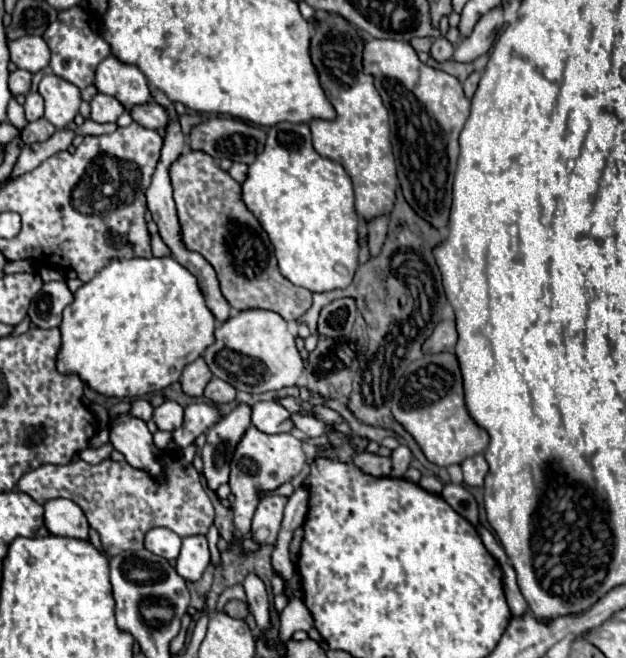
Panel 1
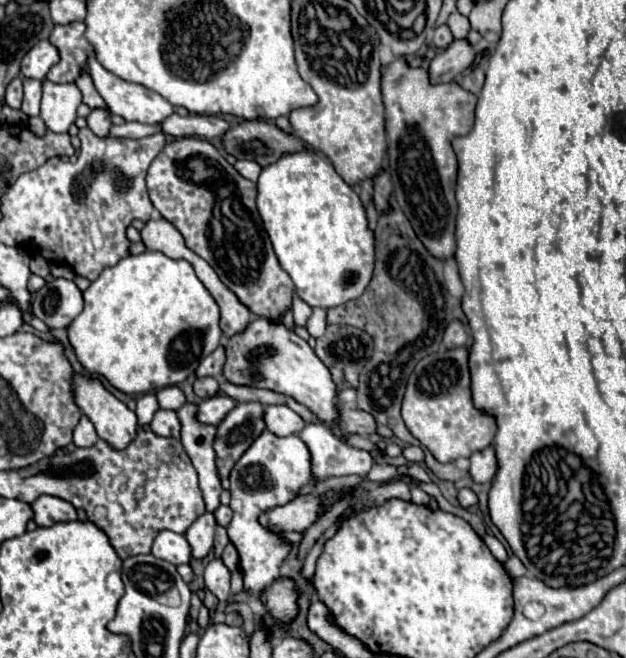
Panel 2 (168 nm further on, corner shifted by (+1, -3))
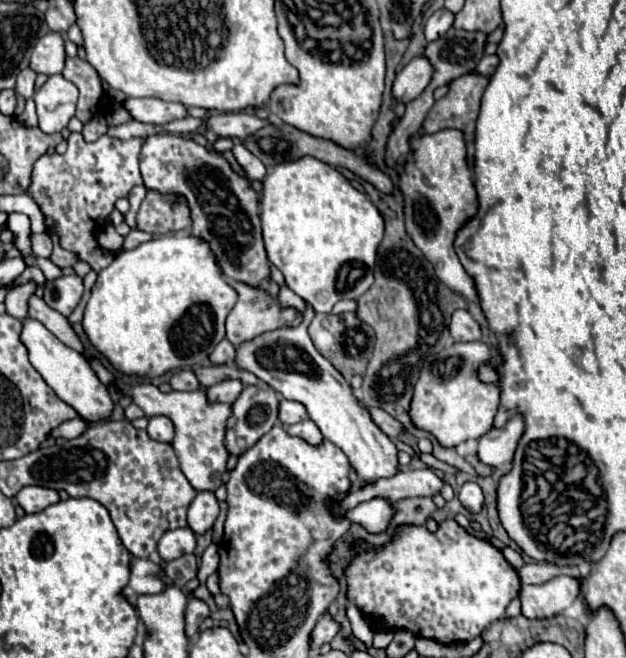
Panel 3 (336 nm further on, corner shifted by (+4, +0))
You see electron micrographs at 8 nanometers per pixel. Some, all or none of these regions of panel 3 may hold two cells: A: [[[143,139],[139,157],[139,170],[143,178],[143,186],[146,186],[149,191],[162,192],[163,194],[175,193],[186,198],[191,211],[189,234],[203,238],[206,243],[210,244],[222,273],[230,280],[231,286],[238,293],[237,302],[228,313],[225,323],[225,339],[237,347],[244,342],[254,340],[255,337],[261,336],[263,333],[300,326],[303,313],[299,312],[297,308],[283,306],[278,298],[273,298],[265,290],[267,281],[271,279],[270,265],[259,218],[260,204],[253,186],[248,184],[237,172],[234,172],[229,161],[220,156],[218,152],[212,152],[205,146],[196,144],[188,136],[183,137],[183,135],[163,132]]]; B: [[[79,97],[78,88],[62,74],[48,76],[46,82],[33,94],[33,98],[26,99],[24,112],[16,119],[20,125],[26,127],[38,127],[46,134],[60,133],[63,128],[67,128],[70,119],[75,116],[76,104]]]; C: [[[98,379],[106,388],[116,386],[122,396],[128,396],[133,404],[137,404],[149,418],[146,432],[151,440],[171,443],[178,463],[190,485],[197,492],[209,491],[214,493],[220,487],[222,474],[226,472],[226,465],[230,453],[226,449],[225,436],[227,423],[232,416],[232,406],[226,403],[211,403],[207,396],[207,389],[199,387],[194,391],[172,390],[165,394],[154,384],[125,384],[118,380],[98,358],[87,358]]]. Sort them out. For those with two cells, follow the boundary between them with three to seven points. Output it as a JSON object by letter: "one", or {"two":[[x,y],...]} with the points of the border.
{"A":{"two":[[230,280],[232,278],[256,287],[264,287]]},"B":{"two":[[33,98],[35,112],[37,126]]},"C":{"two":[[149,418],[154,415],[164,415],[173,424],[174,432],[171,443]]}}

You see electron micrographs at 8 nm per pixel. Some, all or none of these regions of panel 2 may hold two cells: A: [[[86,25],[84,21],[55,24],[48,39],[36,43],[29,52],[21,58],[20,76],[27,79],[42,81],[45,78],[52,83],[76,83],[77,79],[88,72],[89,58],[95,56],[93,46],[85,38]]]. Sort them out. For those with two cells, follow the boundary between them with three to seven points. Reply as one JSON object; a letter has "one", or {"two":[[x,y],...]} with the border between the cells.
{"A":{"two":[[47,40],[55,47],[59,57],[49,69],[46,77]]}}

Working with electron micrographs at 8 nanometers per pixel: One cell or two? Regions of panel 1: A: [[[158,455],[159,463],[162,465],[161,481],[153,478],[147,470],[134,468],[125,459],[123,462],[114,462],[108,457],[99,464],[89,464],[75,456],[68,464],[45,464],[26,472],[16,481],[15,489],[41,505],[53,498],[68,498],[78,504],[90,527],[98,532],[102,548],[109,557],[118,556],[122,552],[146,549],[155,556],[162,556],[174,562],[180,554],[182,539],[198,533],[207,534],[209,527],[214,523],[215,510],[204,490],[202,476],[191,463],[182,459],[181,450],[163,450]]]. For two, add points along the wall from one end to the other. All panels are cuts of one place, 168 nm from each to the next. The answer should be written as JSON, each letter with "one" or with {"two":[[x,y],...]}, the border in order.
{"A":{"two":[[183,538],[168,527],[156,526],[145,535],[145,548]]}}

